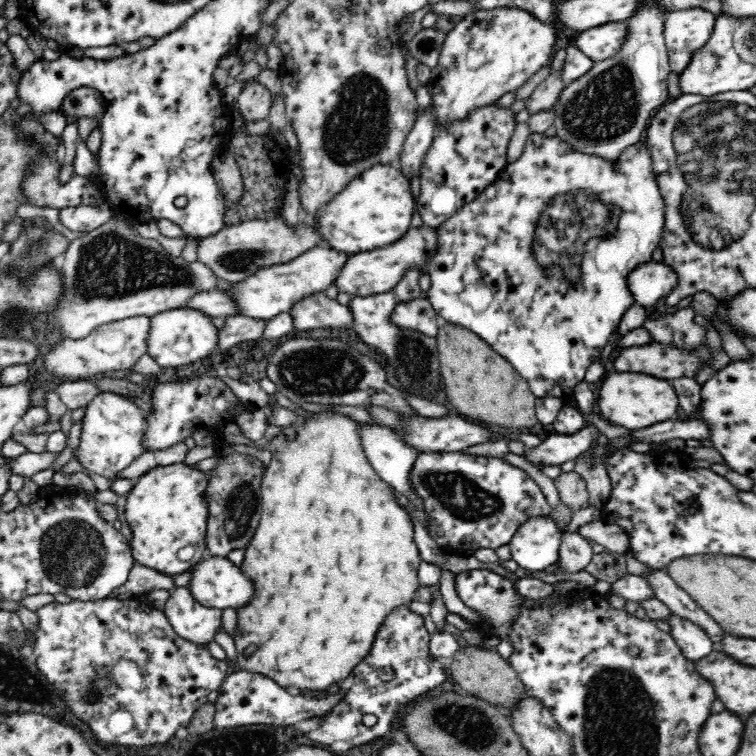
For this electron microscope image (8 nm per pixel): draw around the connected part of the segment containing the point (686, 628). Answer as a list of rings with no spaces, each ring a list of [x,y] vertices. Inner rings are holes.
[[[674,613],[671,616],[664,616],[664,620],[668,620],[670,633],[674,635],[676,644],[686,658],[697,661],[708,656],[716,648],[707,632],[697,624]]]

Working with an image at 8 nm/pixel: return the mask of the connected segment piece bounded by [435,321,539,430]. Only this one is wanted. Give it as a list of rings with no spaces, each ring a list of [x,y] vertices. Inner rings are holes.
[[[442,321],[437,330],[440,376],[444,382],[444,390],[460,414],[481,420],[485,425],[499,424],[508,428],[532,428],[538,421],[534,411],[534,400],[537,396],[532,394],[528,383],[520,376],[517,370],[502,355],[494,351],[482,338],[471,330]]]

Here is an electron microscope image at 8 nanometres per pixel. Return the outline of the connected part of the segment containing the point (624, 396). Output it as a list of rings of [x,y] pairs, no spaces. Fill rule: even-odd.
[[[612,370],[605,375],[606,380],[596,398],[600,416],[616,426],[624,426],[631,431],[646,428],[670,420],[678,410],[679,400],[670,382],[641,372],[622,372]],[[668,404],[668,406],[666,406]]]

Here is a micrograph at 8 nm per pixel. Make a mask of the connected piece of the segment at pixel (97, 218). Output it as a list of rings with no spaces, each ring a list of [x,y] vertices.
[[[102,201],[100,206],[78,206],[60,209],[60,222],[74,233],[90,232],[105,222],[108,222],[115,214],[110,210],[110,204]]]

